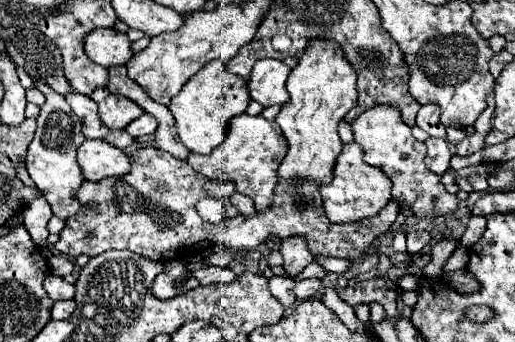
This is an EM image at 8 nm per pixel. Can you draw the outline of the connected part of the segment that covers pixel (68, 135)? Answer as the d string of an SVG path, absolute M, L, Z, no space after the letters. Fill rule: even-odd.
M34 81L34 83L36 83L36 89L40 89L46 95L46 103L42 105L42 111L38 117L38 129L28 147L26 169L32 181L36 183L36 187L46 197L48 205L52 207L52 213L60 219L70 219L80 211L80 203L74 197L74 193L84 183L84 175L76 163L76 151L86 137L82 133L82 123L68 107L68 101L60 93L54 93L50 87L46 87L42 81Z

